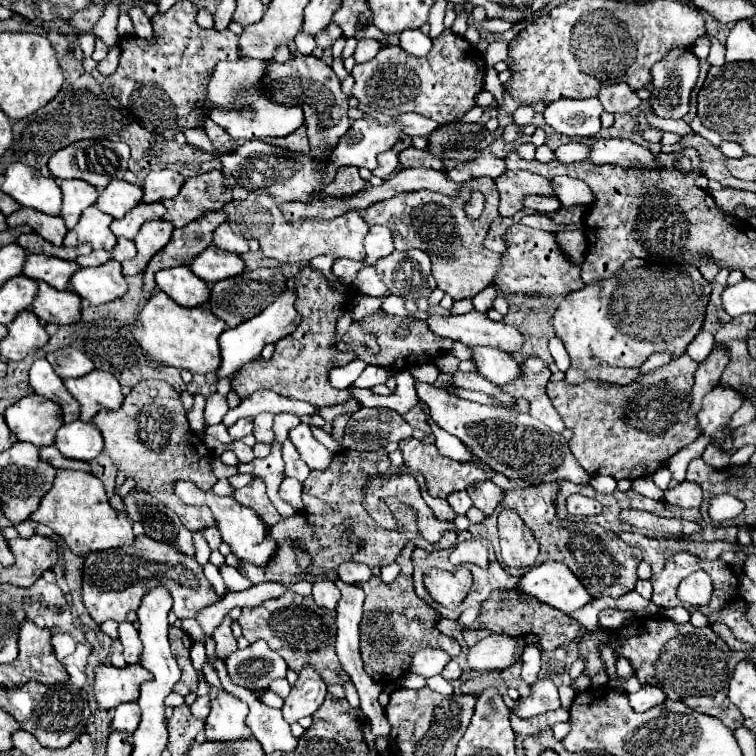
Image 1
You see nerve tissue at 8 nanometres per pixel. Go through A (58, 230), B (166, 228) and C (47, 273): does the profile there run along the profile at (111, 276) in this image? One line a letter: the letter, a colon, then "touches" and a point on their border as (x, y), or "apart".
A: apart
B: touches (121, 271)
C: touches (71, 277)

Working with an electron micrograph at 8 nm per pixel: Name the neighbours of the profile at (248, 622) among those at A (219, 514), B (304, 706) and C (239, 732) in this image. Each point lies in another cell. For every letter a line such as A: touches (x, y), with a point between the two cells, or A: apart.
A: apart
B: touches (316, 671)
C: apart

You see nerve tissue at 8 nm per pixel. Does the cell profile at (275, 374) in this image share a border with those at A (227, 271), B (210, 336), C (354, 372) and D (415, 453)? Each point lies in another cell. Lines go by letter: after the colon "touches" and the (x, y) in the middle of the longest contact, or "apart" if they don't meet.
A: apart
B: apart
C: touches (330, 383)
D: apart

